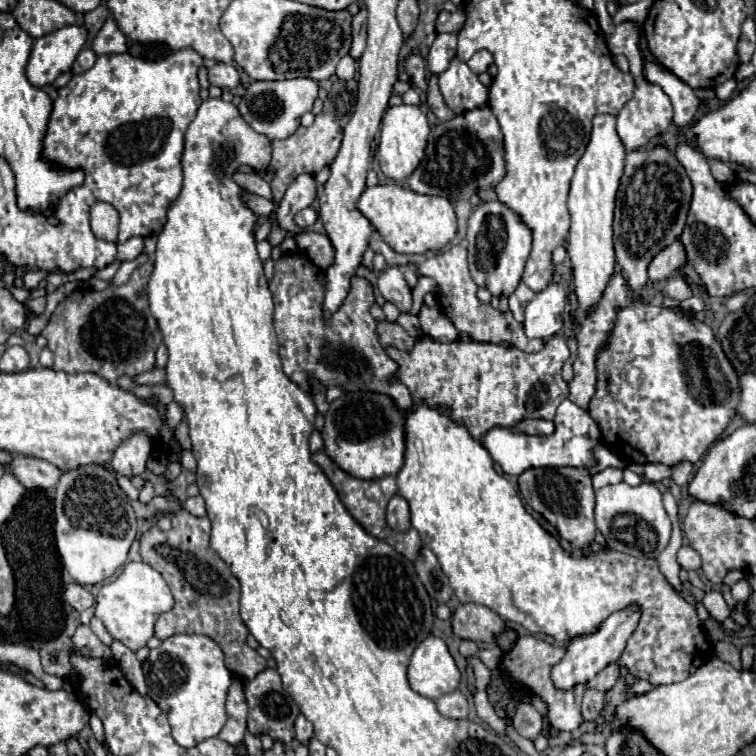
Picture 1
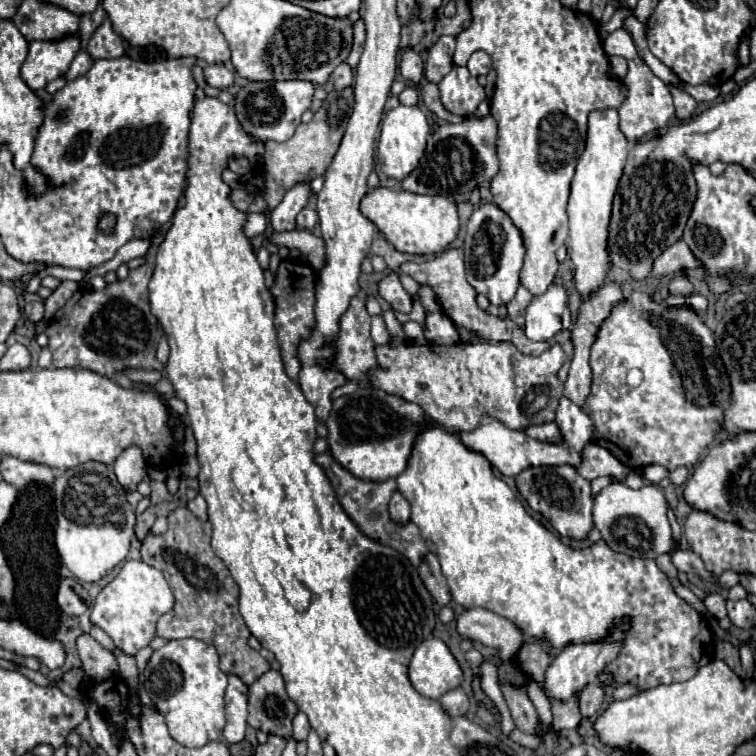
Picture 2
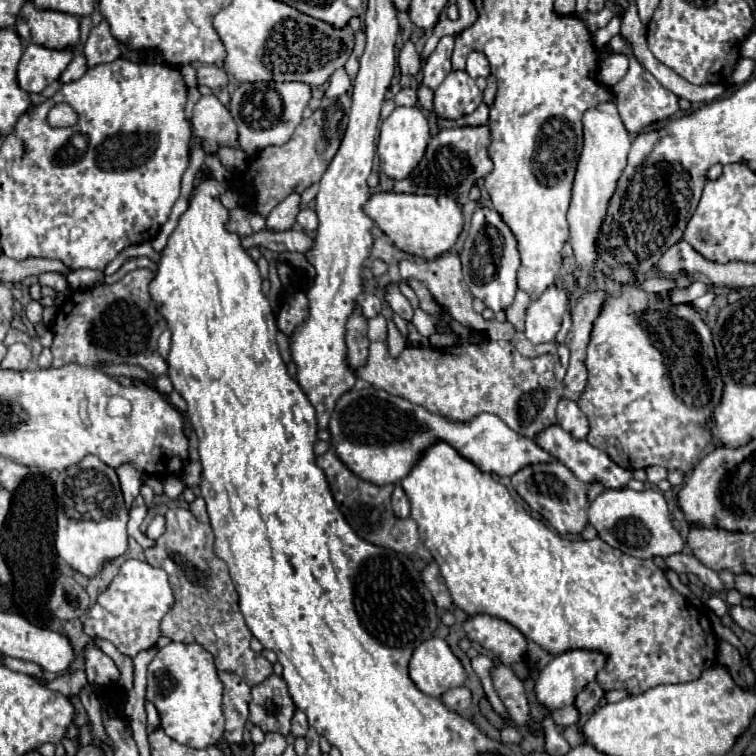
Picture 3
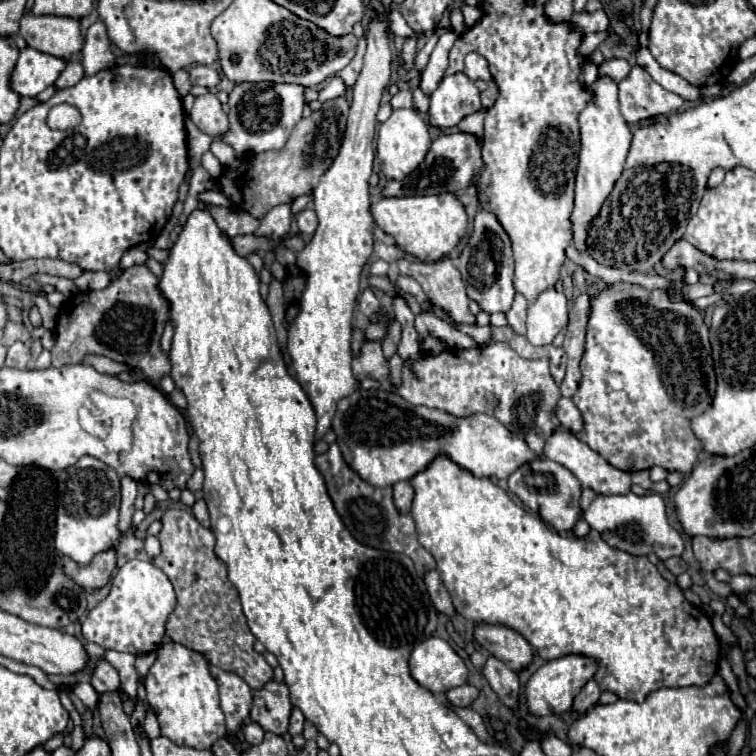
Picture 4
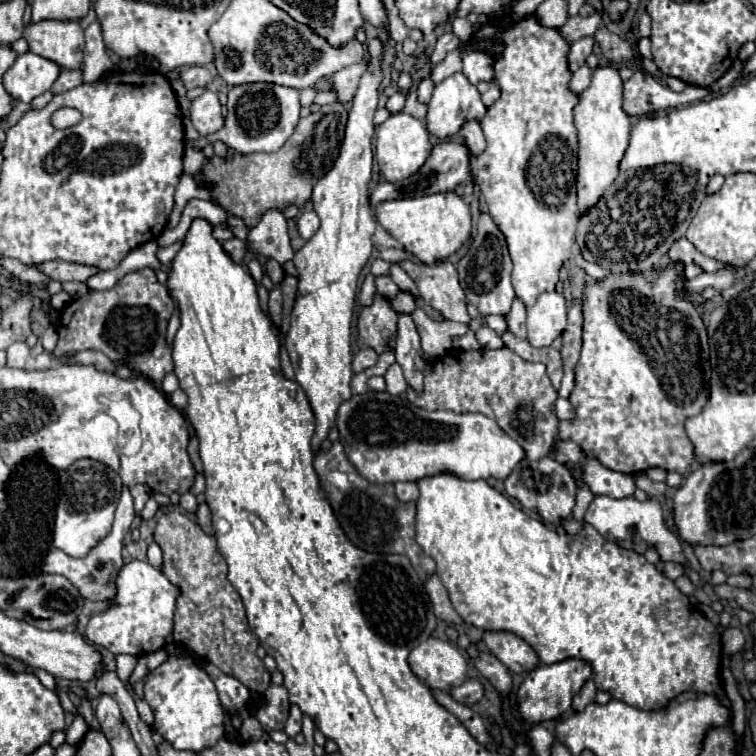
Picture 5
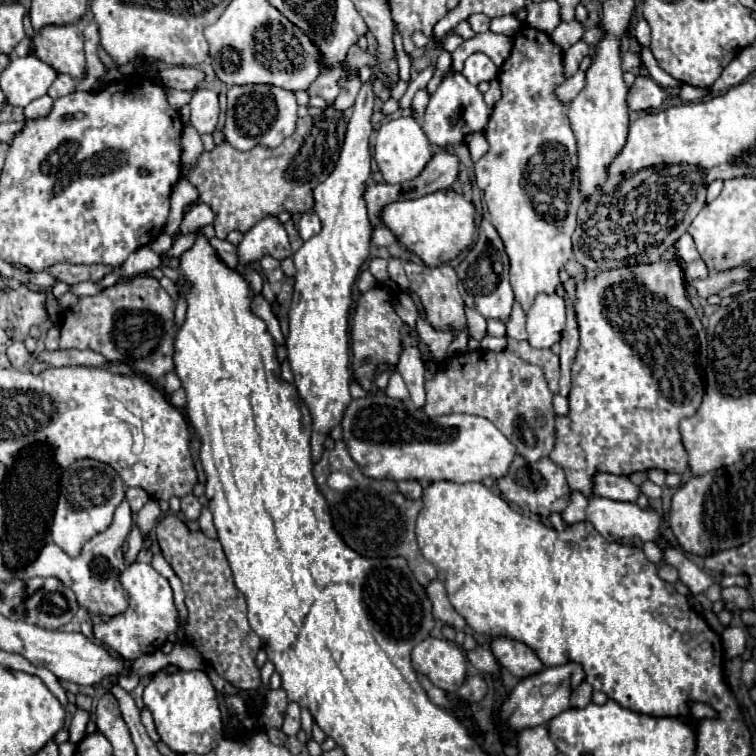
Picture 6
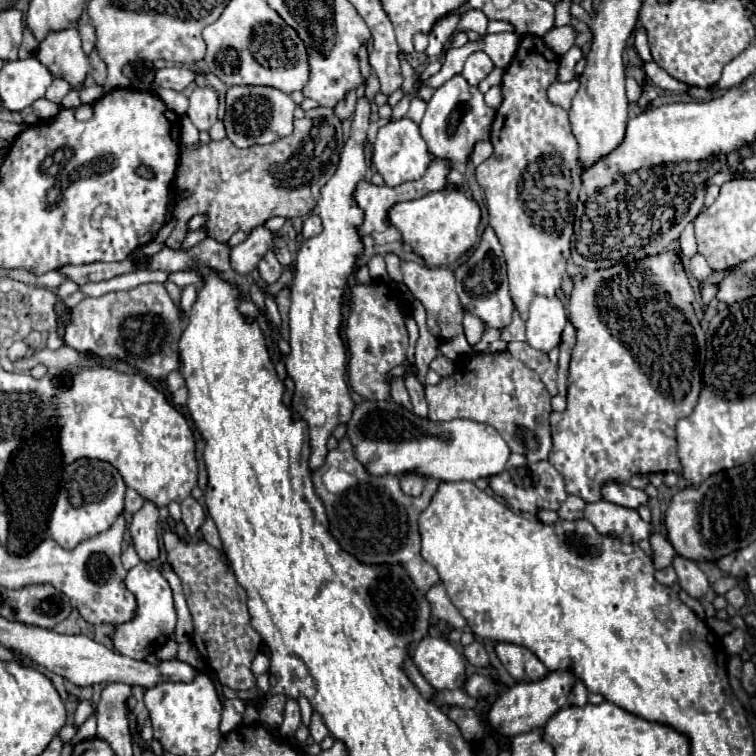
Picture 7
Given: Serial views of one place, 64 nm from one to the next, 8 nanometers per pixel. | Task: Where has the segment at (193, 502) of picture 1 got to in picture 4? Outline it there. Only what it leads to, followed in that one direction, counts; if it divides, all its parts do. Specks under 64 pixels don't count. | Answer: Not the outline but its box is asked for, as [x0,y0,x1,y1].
[192,500,210,528]

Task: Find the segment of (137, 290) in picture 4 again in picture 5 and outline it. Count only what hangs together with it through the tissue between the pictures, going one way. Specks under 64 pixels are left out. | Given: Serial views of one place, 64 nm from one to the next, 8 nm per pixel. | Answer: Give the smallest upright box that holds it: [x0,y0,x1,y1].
[52,270,174,384]

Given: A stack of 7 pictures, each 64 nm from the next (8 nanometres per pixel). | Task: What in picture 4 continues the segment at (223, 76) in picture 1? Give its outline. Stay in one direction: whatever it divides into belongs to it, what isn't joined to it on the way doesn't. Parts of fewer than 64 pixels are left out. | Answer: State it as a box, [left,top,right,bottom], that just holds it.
[188,66,220,88]

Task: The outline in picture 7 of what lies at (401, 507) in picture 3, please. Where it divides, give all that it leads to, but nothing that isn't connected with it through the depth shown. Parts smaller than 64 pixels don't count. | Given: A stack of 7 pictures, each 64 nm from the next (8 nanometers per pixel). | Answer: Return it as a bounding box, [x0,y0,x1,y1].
[400,472,424,496]

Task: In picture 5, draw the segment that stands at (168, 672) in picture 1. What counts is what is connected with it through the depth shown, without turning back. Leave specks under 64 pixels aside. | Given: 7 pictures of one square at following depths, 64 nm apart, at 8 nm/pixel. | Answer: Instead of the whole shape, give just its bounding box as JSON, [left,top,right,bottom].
[144,646,224,752]

